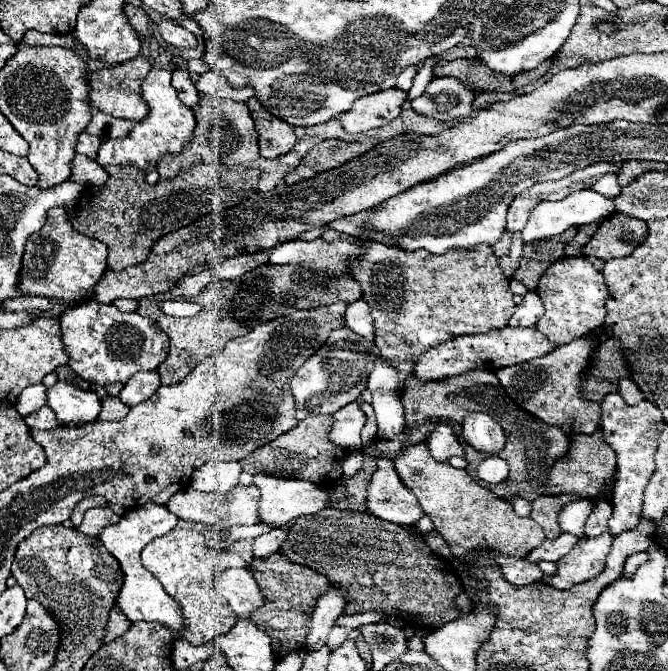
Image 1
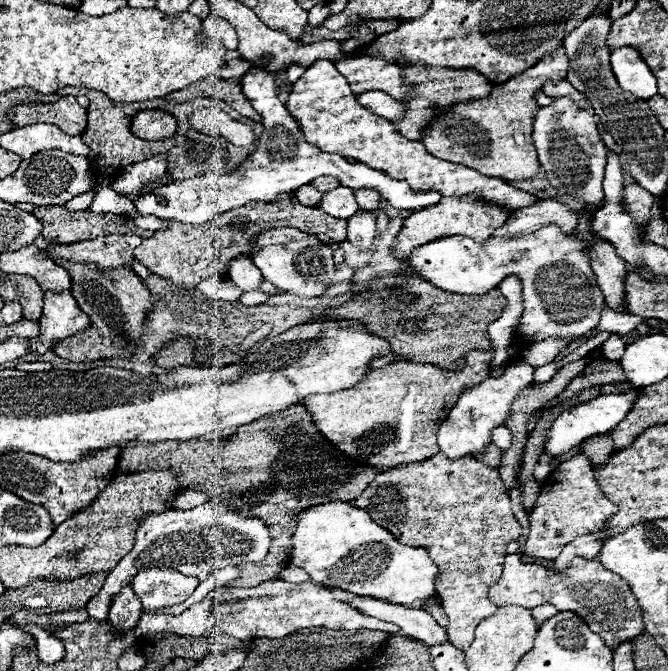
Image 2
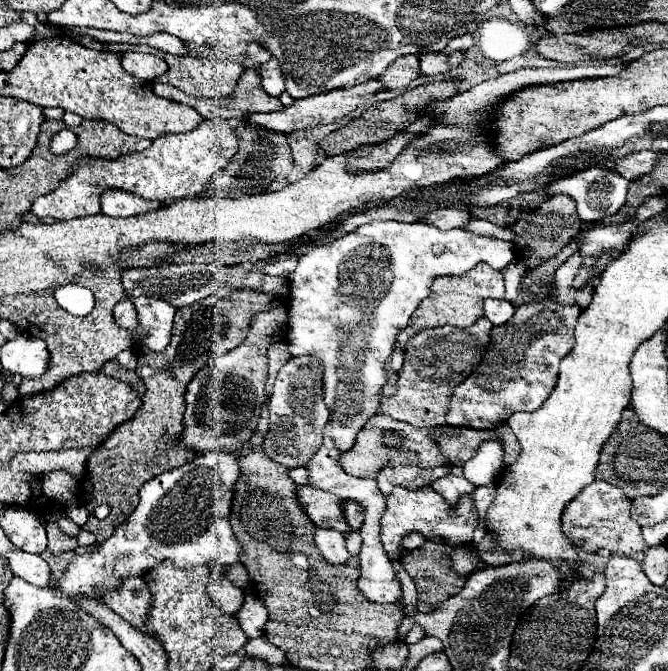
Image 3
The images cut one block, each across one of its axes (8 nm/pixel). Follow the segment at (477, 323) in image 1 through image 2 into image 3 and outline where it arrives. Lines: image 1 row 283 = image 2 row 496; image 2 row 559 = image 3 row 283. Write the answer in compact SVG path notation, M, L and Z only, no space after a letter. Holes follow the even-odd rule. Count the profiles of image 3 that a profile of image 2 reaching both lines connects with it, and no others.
M480 262L472 268L472 274L466 276L438 276L432 282L432 294L420 302L412 314L408 326L396 336L396 350L406 350L408 338L414 338L418 332L436 328L436 326L460 326L468 328L484 316L484 298L504 298L504 276L498 270L492 270L488 264Z

